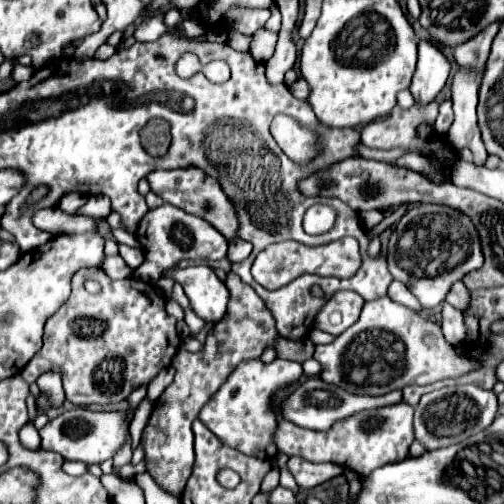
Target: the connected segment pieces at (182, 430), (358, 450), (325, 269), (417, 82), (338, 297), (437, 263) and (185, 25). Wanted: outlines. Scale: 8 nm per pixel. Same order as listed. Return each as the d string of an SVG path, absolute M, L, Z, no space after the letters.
M231 270L227 272L225 284L231 292L227 316L219 324L215 324L213 330L207 334L207 342L201 352L191 354L181 350L179 354L175 354L173 358L175 380L155 400L153 412L147 420L147 426L143 428L139 442L145 452L147 472L153 476L159 488L173 494L175 498L181 498L181 492L185 488L187 478L191 476L195 460L191 424L199 416L199 408L203 408L203 404L213 396L213 392L223 384L223 380L227 380L233 368L243 360L259 358L265 346L269 344L278 351L277 357L296 362L311 358L315 351L315 345L309 338L299 342L279 338L279 334L275 332L275 322L271 320L271 314L267 314L263 300L255 294L255 290L249 284L243 284L243 280L235 272Z
M391 404L375 410L357 412L355 416L337 420L329 430L307 430L289 420L279 418L277 430L273 434L273 442L279 452L287 456L299 456L309 462L333 462L339 466L347 466L357 470L361 476L373 472L379 466L389 462L399 462L407 458L409 446L413 442L413 408L409 404Z
M341 238L337 242L329 242L323 246L305 246L295 240L285 240L261 250L253 262L251 272L261 286L275 290L275 288L281 288L283 284L289 284L291 280L295 280L297 276L305 272L319 274L319 276L349 278L351 274L359 270L359 264L361 264L361 256L359 256L359 244L355 238Z
M419 40L419 60L411 80L411 94L415 96L415 102L417 104L433 102L439 90L445 86L449 70L451 62L439 50L439 46L429 40Z
M349 290L335 292L323 304L323 308L317 312L313 328L323 330L323 332L333 334L333 336L339 336L351 324L355 324L355 320L361 314L363 304L365 304L365 300L355 292L349 292Z
M419 204L411 206L395 224L387 246L389 272L403 282L423 308L435 308L445 302L445 296L455 280L483 264L483 252L473 222L461 212L447 206Z
M185 20L182 22L181 26L185 35L190 38L206 33L206 27L198 20Z

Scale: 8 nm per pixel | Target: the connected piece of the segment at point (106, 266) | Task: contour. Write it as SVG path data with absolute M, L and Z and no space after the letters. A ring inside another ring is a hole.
M105 256L105 262L101 264L101 268L107 272L111 280L123 280L133 274L133 268L129 268L121 256Z

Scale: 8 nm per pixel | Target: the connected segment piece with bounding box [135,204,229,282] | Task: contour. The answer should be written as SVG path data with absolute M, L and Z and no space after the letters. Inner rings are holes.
M163 204L163 206L151 210L151 250L145 252L147 254L145 262L135 272L135 276L145 282L155 282L157 278L163 276L163 270L177 266L181 260L217 262L225 256L227 246L229 246L227 238L223 238L223 234L217 232L203 218L183 212L181 208L175 208L171 204ZM143 270L147 270L147 272L143 272ZM149 270L155 270L155 272L149 272Z

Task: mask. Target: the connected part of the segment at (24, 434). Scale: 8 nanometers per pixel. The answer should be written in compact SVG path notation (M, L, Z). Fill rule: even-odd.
M29 422L19 430L19 440L27 448L39 448L39 434L37 434L35 426Z

